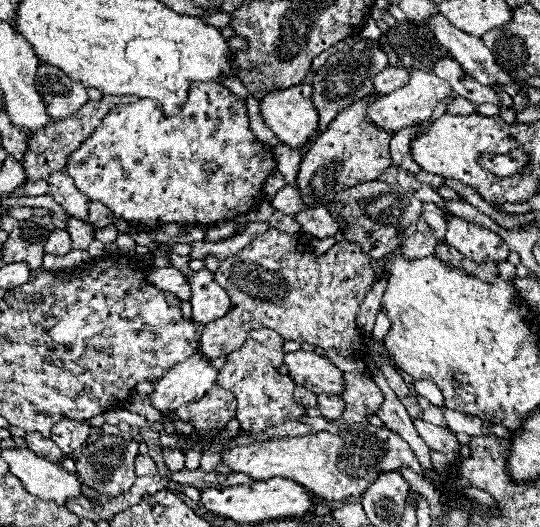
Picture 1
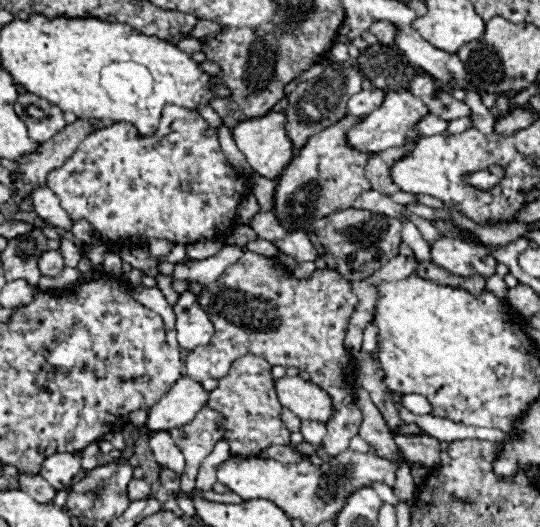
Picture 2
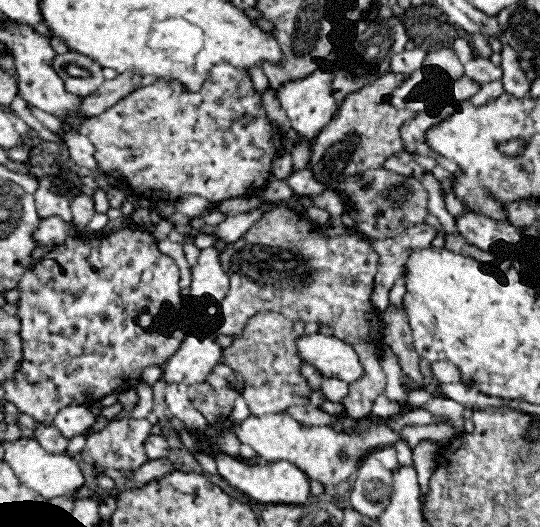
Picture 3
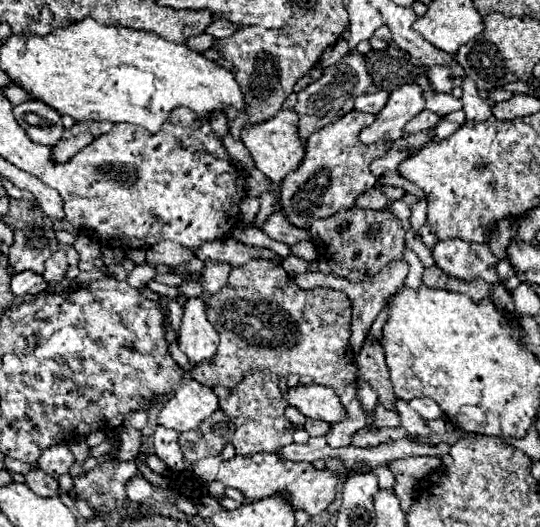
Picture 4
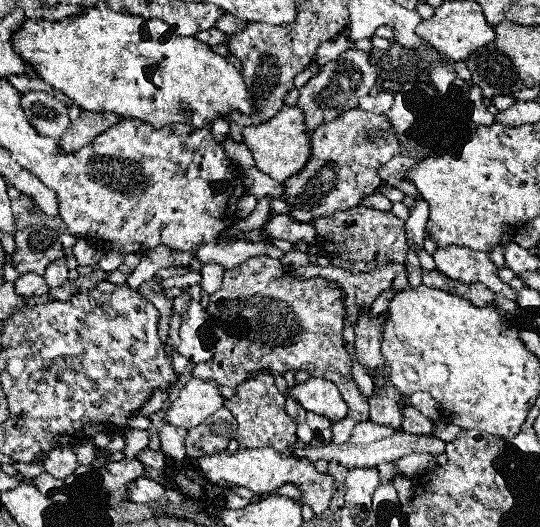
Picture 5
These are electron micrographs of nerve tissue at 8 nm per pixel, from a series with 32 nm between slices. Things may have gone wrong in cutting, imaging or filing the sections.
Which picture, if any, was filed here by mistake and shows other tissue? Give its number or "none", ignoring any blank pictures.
none

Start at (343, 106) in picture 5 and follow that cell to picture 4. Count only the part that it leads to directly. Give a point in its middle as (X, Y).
(322, 103)

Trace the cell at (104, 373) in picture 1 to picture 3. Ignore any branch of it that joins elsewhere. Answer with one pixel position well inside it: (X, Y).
(92, 320)

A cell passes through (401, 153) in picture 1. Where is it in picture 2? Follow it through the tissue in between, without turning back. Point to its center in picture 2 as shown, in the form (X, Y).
(379, 171)

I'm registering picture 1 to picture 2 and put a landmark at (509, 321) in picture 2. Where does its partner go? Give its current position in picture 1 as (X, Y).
(520, 316)

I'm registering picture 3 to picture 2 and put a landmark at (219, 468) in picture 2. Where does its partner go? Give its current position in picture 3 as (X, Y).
(240, 428)

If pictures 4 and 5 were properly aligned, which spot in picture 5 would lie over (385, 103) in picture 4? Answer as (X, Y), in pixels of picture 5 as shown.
(387, 105)

